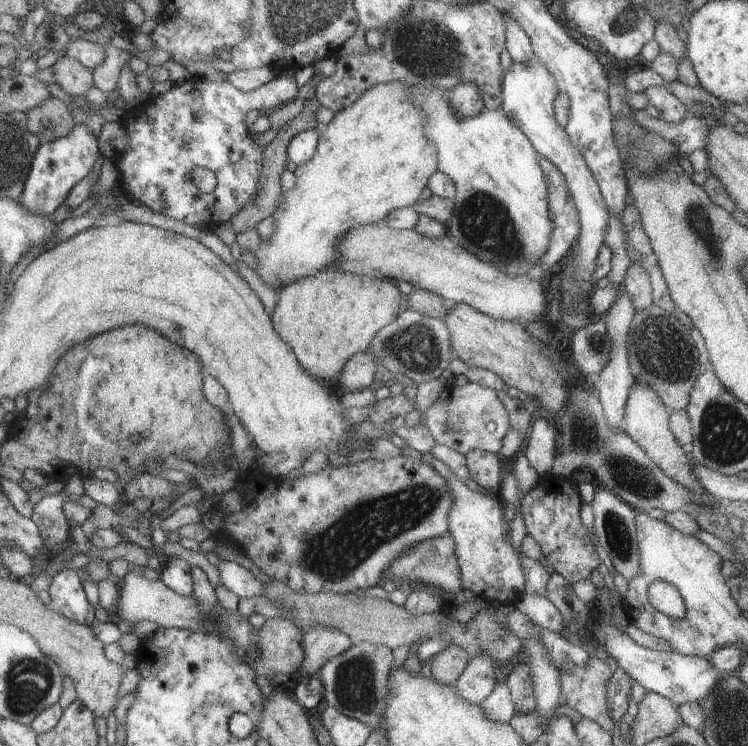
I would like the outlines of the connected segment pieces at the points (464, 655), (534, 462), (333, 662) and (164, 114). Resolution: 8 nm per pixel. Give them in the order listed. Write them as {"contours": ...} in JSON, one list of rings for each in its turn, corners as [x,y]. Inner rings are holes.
{"contours":[[[[450,645],[431,660],[431,676],[442,684],[454,684],[469,663],[469,654],[460,645]]],[[[539,418],[531,425],[532,432],[526,442],[525,454],[536,472],[545,474],[553,467],[558,428],[550,425],[545,418]]],[[[364,641],[353,644],[346,652],[331,658],[319,670],[317,677],[322,679],[321,684],[325,690],[322,700],[338,709],[340,714],[363,722],[374,730],[386,710],[388,669],[392,668],[392,662],[392,649],[384,645]]],[[[278,74],[266,84],[248,92],[234,88],[230,81],[212,82],[200,77],[192,77],[182,85],[174,84],[168,93],[156,95],[139,109],[124,112],[116,117],[127,129],[128,140],[132,146],[131,150],[114,158],[120,172],[117,186],[126,186],[128,189],[124,192],[132,192],[135,198],[154,212],[212,232],[220,224],[230,221],[259,191],[260,175],[265,163],[263,148],[254,143],[248,134],[244,125],[246,114],[250,110],[269,112],[274,107],[296,98],[298,90],[295,78],[285,74]],[[197,166],[209,168],[214,172],[217,185],[213,193],[204,194],[192,180],[192,170]]]]}

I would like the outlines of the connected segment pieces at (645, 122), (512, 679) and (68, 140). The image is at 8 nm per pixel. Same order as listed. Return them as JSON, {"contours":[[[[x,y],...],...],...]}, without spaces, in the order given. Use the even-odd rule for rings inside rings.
{"contours":[[[[635,110],[635,119],[646,131],[662,135],[671,142],[680,153],[690,156],[694,150],[702,150],[709,133],[709,127],[703,117],[689,114],[677,123],[666,122],[662,117],[652,117],[646,111]]],[[[528,663],[514,667],[507,676],[506,684],[509,686],[516,711],[527,713],[535,710],[535,688]]],[[[76,123],[68,136],[41,143],[35,153],[33,163],[19,202],[34,214],[50,216],[64,204],[70,189],[90,174],[97,162],[103,159],[98,149],[98,139],[90,134],[85,123]]]]}

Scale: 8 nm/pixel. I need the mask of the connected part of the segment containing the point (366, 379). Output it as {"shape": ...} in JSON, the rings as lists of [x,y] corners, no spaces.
{"shape":[[[368,351],[354,353],[337,374],[336,381],[345,392],[362,391],[376,386],[374,374],[377,364]]]}

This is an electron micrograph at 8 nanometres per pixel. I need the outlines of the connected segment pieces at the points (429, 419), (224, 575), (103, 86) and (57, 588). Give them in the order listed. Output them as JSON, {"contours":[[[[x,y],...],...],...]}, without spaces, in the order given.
{"contours":[[[[471,382],[455,388],[448,383],[441,389],[434,404],[428,406],[424,418],[436,443],[445,444],[464,456],[474,449],[497,454],[504,435],[510,428],[508,411],[495,390]]],[[[220,561],[217,568],[221,584],[239,598],[258,597],[263,591],[262,582],[258,581],[250,570],[237,563]]],[[[108,45],[105,48],[105,59],[92,70],[96,88],[106,94],[116,89],[123,66],[129,62],[131,57],[132,53],[129,51]]],[[[64,570],[48,581],[45,586],[51,596],[48,607],[71,621],[90,626],[95,619],[95,606],[84,593],[82,577],[75,570]]]]}

